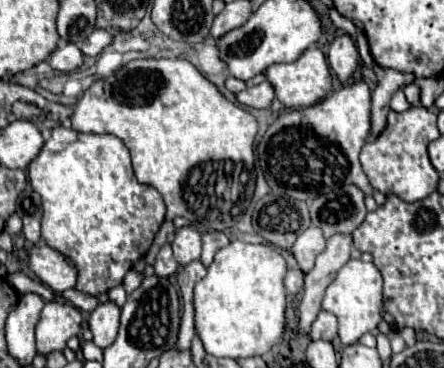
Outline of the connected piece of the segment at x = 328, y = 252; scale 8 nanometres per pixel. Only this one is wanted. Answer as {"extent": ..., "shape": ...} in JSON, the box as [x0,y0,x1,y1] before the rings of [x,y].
{"extent":[298,234,352,334],"shape":[[[334,234],[332,238],[328,238],[326,250],[318,254],[316,266],[306,274],[302,300],[298,304],[298,328],[302,334],[310,334],[310,324],[320,312],[324,290],[334,280],[336,272],[350,260],[350,250],[352,250],[352,236]]]}

